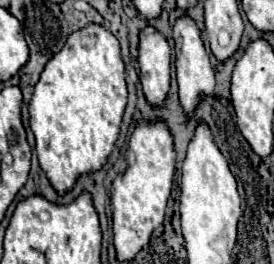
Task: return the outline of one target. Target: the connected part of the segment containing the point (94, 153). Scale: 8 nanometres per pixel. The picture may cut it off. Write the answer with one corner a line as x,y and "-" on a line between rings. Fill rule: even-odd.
95,23
73,31
61,51
47,61
29,103
39,163
57,193
67,193
79,175
103,167
119,137
125,105
125,65
117,37

